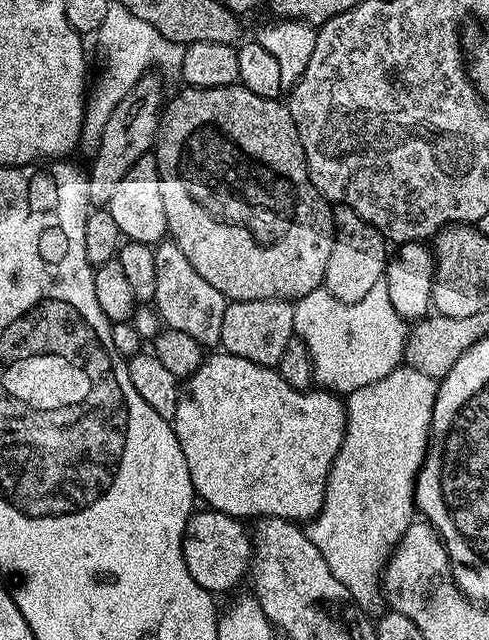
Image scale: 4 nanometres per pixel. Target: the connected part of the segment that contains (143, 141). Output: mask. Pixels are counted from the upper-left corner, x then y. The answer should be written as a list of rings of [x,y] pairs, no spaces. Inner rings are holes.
[[[145,75],[124,99],[117,103],[112,115],[104,125],[103,134],[99,137],[99,147],[88,165],[88,195],[91,206],[109,206],[113,193],[124,180],[124,175],[136,163],[136,159],[147,156],[153,150],[158,136],[158,118],[162,116],[164,96],[162,97],[161,76]],[[156,76],[156,77],[154,77]]]

